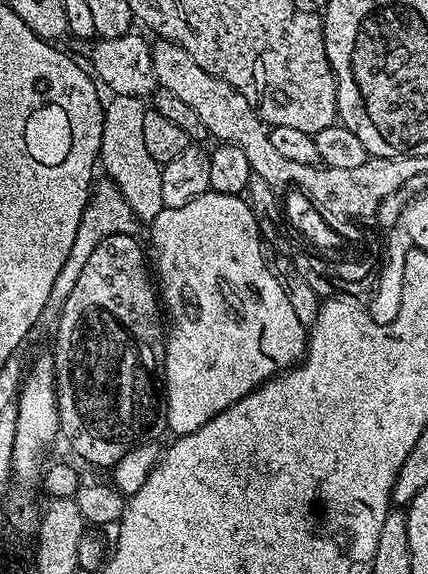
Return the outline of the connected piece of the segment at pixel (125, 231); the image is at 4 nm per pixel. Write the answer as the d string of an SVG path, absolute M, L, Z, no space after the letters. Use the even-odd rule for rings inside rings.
M110 181L96 182L94 184L91 198L87 201L87 208L81 217L81 225L77 225L77 237L73 237L73 249L69 249L69 257L65 265L61 265L61 273L57 273L57 281L53 281L53 293L49 293L49 301L43 310L43 319L54 320L63 308L65 297L69 297L69 289L77 285L77 277L81 277L81 269L85 269L85 261L105 237L114 235L135 235L138 227L141 227L140 220L136 219L133 209L129 209L129 201L121 197L121 189Z

